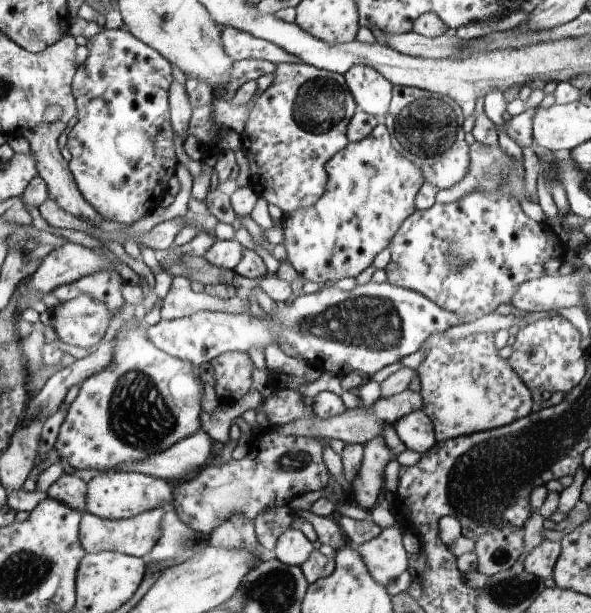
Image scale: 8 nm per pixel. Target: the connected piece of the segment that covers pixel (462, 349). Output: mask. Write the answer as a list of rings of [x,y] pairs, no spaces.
[[[443,332],[433,333],[423,348],[427,357],[416,371],[425,401],[422,410],[433,421],[437,442],[497,429],[531,413],[531,391],[508,361],[497,355],[493,335],[478,333],[451,342]]]

